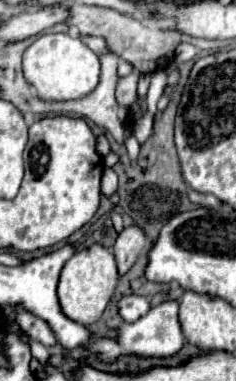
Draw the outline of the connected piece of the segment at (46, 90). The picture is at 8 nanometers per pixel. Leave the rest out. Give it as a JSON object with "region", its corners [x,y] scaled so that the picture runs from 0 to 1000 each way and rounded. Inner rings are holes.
{"region":[[[182,89],[97,142],[97,189],[174,262],[326,262],[419,220],[419,147],[301,89]]]}

